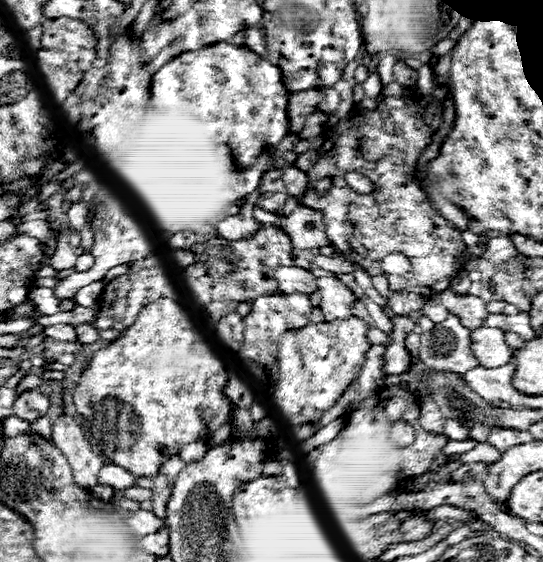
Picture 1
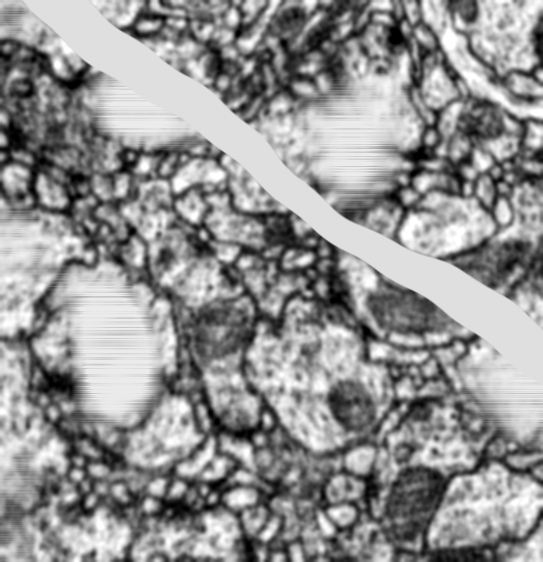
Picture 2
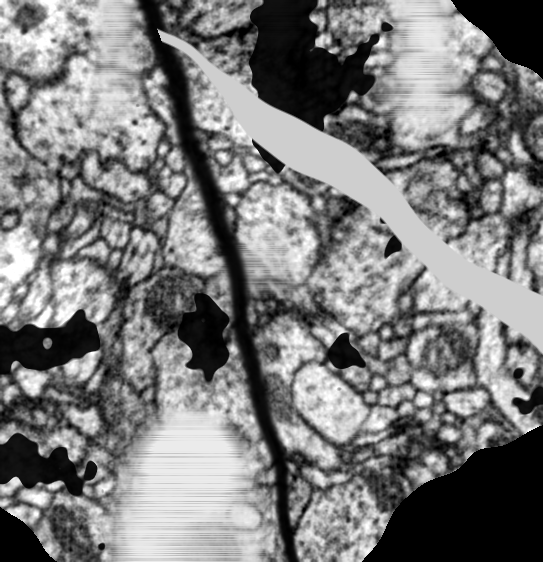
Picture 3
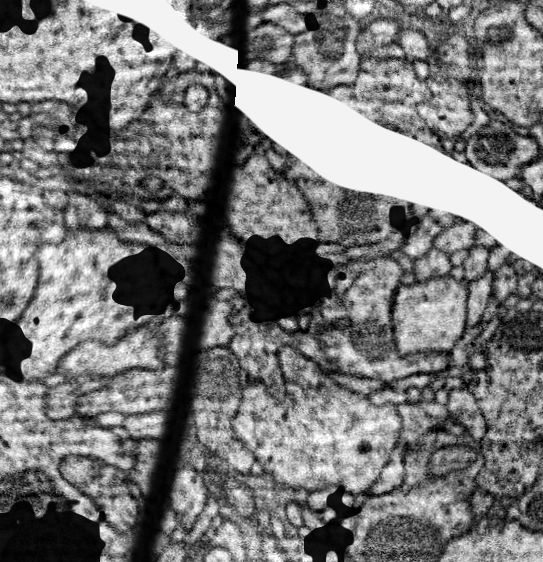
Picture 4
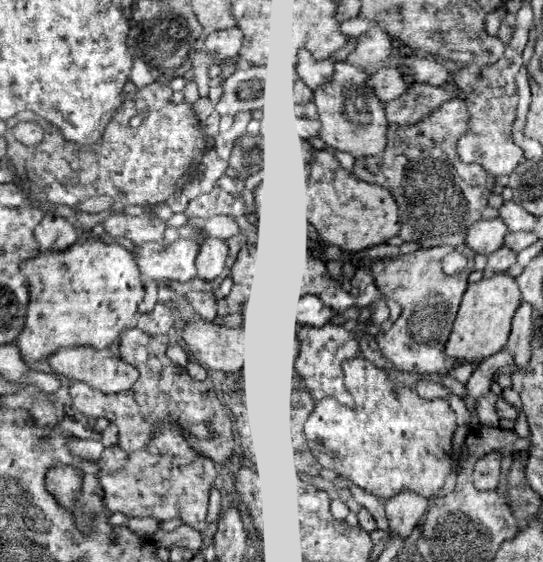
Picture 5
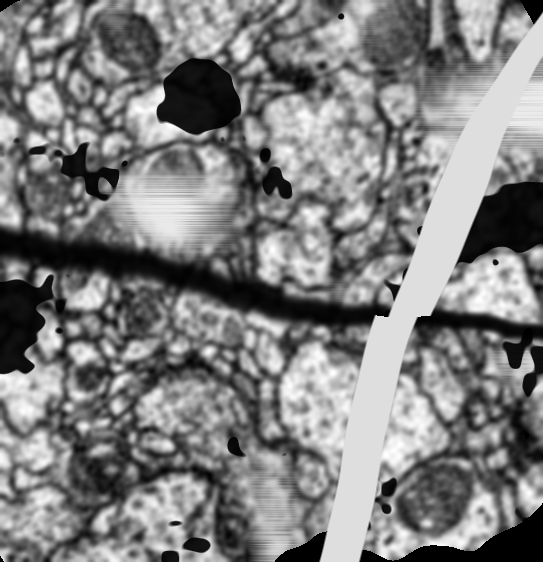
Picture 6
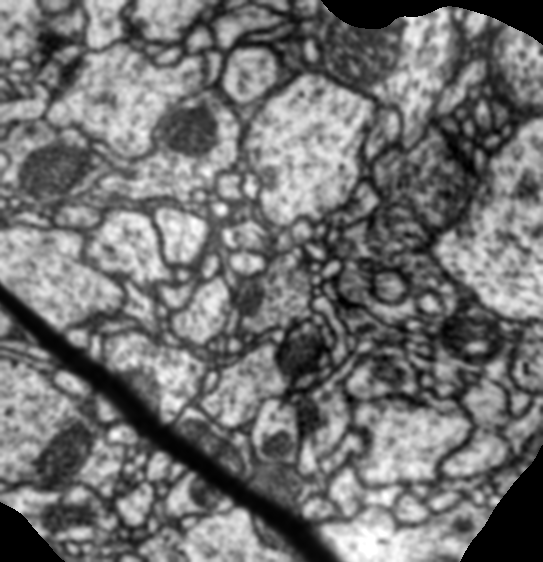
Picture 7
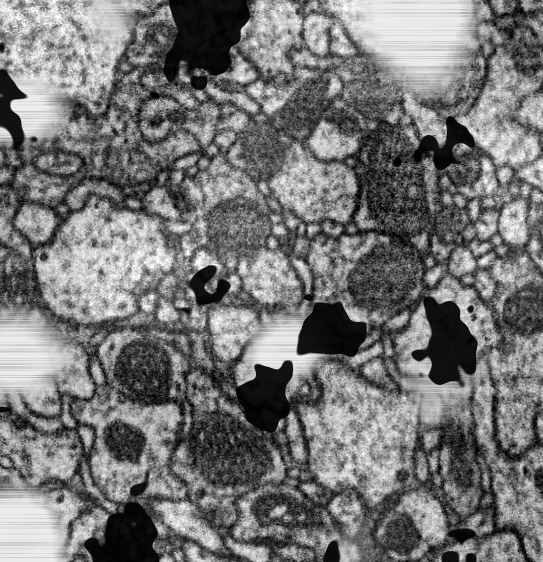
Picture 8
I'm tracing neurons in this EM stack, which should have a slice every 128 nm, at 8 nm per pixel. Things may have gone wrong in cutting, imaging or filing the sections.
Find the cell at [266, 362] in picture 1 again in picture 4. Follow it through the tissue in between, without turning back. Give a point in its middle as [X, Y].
[227, 265]

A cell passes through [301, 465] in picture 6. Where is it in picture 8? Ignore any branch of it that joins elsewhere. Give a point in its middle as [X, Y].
[37, 223]

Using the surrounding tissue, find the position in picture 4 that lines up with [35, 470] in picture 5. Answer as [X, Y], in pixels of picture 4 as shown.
[55, 462]

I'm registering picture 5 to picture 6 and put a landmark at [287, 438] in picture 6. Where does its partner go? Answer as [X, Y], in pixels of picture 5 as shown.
[91, 233]

